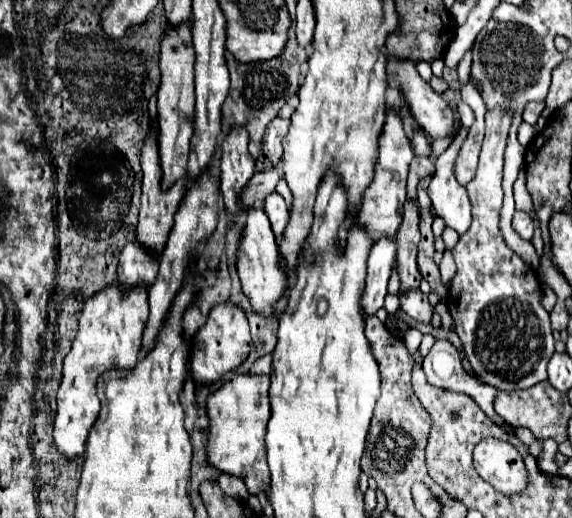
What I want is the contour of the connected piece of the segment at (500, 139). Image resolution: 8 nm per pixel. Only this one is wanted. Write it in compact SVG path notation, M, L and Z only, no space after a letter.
M502 109L486 113L486 137L480 151L478 171L466 185L470 201L474 201L472 227L460 235L452 249L446 249L456 261L456 275L448 289L448 311L476 377L500 391L518 391L528 389L548 377L546 363L554 353L554 337L550 317L540 303L542 289L536 271L526 265L520 255L506 247L498 229L504 195L502 155L508 127L510 113Z

